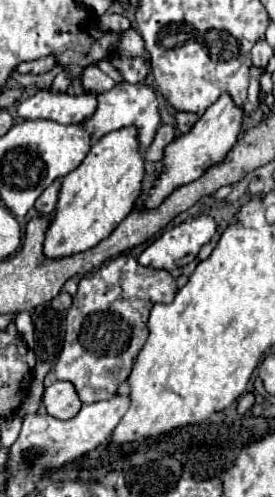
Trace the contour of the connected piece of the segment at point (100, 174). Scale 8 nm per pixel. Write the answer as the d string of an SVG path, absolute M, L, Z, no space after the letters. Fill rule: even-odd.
M134 126L102 136L96 144L92 144L90 152L80 162L80 166L62 178L56 212L46 230L46 240L44 240L44 254L48 258L58 260L58 258L66 258L76 252L86 252L86 250L94 248L100 240L108 238L112 234L112 230L132 212L132 208L140 196L142 178L144 178L144 158L142 158L142 152L138 150L136 136L138 136L138 130Z

